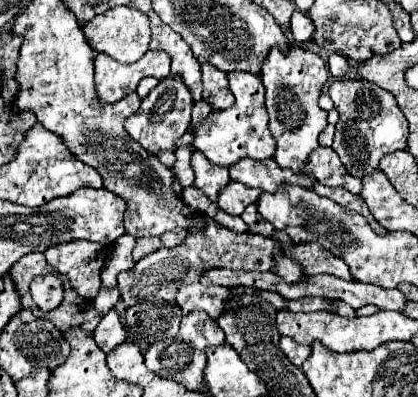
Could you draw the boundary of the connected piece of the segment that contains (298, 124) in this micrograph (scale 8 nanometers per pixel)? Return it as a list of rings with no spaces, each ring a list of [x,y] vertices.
[[[291,45],[287,53],[271,49],[267,55],[261,69],[261,79],[265,85],[269,129],[277,141],[273,159],[279,167],[289,167],[293,173],[307,175],[303,173],[303,165],[307,165],[307,157],[313,153],[313,149],[319,147],[317,137],[327,125],[327,111],[323,111],[317,103],[327,77],[329,69],[325,67],[325,61],[299,45]]]

